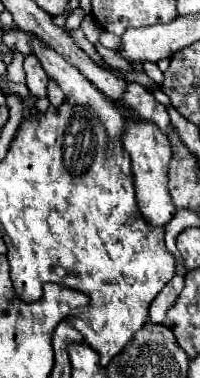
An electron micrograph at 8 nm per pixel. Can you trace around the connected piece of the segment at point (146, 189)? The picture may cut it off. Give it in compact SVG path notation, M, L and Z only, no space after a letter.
M135 117L125 119L125 133L123 133L123 147L131 155L131 169L135 179L135 193L137 193L137 205L147 223L155 227L167 225L173 215L175 207L167 189L167 169L171 161L171 145L169 139L153 125L151 121L137 121Z

